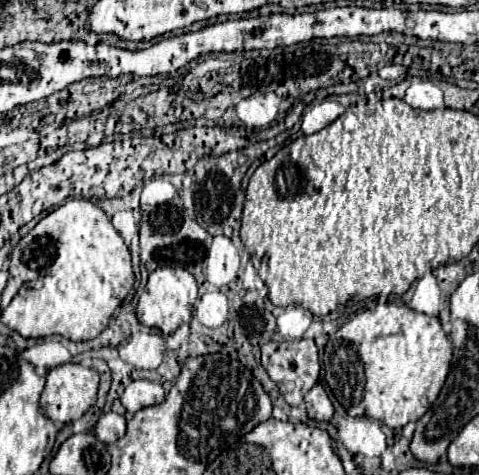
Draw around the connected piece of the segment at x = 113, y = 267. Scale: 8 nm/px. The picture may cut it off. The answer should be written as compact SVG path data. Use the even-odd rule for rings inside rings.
M69 200L67 204L47 214L13 248L9 282L3 292L11 298L1 308L1 322L7 328L19 332L23 338L43 338L59 334L73 342L91 340L107 328L115 308L133 288L133 282L135 276L131 268L129 248L123 244L123 238L113 228L109 216L89 200Z

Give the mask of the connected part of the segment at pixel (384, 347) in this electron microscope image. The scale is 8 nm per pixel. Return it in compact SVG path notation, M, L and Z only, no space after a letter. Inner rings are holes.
M379 304L375 310L365 310L351 320L347 320L327 342L323 354L325 380L339 400L339 404L347 410L349 416L369 416L385 422L393 430L401 430L407 422L419 420L429 406L435 402L451 366L451 342L441 328L437 316L427 316L411 310L405 304ZM359 358L365 370L365 388L359 398Z

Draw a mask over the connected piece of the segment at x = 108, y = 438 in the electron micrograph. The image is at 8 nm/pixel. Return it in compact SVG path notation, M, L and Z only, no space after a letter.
M105 412L99 416L95 424L95 436L105 442L113 444L125 434L125 416L119 416L115 412Z

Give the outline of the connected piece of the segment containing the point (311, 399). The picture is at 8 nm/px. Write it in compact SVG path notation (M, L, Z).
M315 384L307 394L305 394L305 406L307 406L307 414L311 420L321 422L321 420L331 420L333 416L333 404L325 392L325 388L321 384Z

